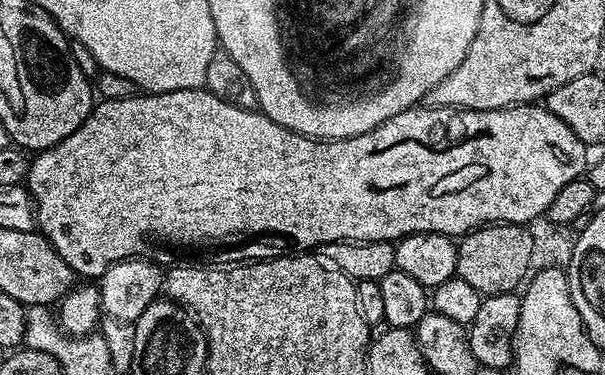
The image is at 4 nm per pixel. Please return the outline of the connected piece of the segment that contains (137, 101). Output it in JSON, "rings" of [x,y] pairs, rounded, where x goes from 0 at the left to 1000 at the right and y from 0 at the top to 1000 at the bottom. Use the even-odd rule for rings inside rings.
{"rings":[[[299,237],[264,253],[225,248],[200,269],[172,264],[159,272],[147,312],[140,312],[137,331],[119,360],[63,405],[50,427],[41,496],[61,544],[63,613],[91,656],[99,685],[124,720],[126,736],[165,739],[183,704],[212,688],[218,675],[235,672],[230,667],[241,637],[258,637],[263,648],[309,648],[317,637],[329,648],[334,637],[375,637],[380,627],[469,627],[496,648],[501,656],[496,661],[526,664],[537,648],[562,643],[658,643],[671,627],[698,616],[764,632],[774,616],[813,595],[878,600],[889,573],[891,581],[902,576],[907,536],[921,525],[931,496],[959,475],[972,453],[970,403],[972,395],[950,363],[947,344],[940,344],[927,312],[898,280],[860,280],[830,296],[767,296],[757,285],[688,280],[664,296],[656,312],[643,312],[643,323],[623,333],[623,344],[597,365],[512,371],[458,333],[458,323],[426,293],[392,291],[392,280],[379,280],[365,269],[365,259],[352,259],[352,248],[340,237]]]}

